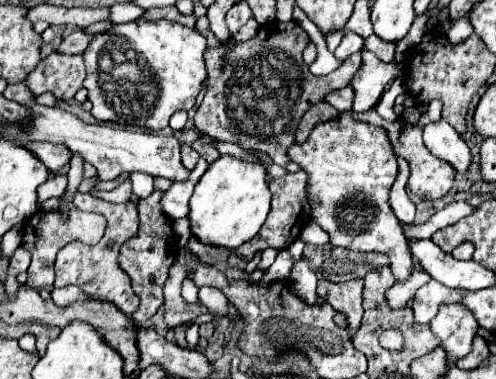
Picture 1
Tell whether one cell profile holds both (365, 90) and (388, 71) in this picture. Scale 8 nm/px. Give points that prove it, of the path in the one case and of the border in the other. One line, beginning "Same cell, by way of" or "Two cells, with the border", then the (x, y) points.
Same cell, by way of (375, 78)

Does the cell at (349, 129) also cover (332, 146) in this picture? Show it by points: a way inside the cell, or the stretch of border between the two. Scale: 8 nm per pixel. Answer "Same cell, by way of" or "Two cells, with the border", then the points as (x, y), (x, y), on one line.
Same cell, by way of (341, 139)

